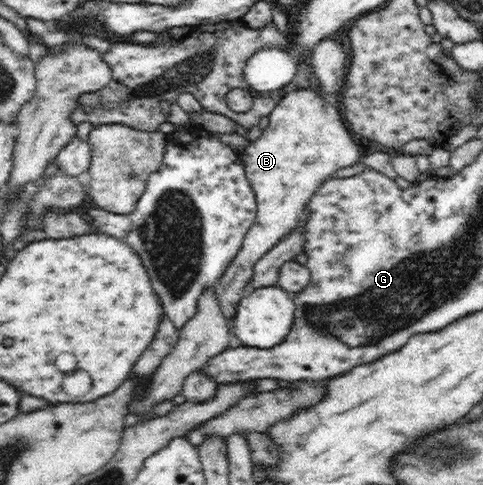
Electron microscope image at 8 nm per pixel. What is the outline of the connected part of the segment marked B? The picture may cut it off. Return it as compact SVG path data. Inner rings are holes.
M313 88L286 93L270 114L271 126L241 154L245 177L256 193L256 218L241 250L213 285L221 313L232 321L236 306L254 277L254 266L306 218L306 204L333 172L361 162L359 146L341 120L339 110Z

